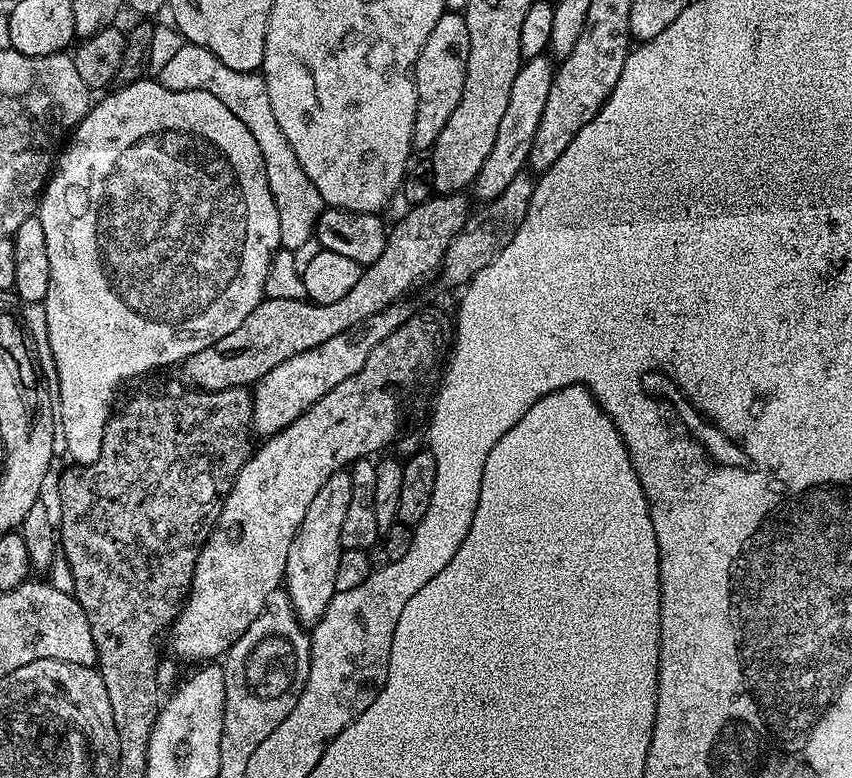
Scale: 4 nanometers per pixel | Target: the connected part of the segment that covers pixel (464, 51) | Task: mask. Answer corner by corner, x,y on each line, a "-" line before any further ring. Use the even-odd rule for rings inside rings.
445,10
434,22
434,30
430,30
430,38
426,38
426,46
422,46
420,57
416,60
414,75
416,77
416,117
412,131
413,149
431,149
438,134
442,134
442,126
454,114
454,106
458,106
458,98
462,98
462,86
466,82
466,62
470,58
470,30
466,27
463,12

